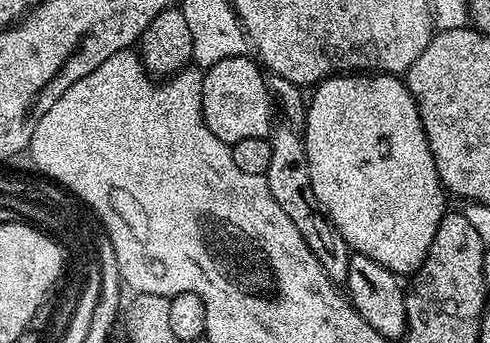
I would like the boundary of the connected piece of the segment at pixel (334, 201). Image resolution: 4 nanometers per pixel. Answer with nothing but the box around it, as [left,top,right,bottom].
[302,72,446,276]

